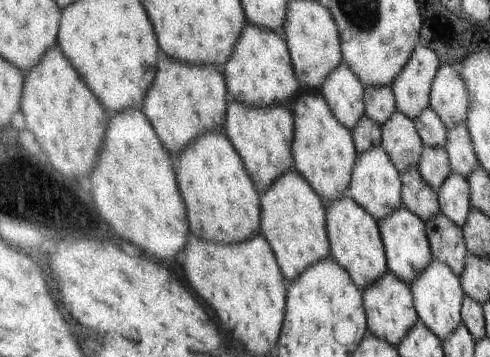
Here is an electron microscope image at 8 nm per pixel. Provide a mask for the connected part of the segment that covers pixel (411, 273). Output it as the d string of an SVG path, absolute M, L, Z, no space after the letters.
M403 206L397 208L385 220L380 220L379 226L386 245L390 271L410 285L413 280L419 278L419 275L426 270L427 264L431 264L431 260L434 259L430 252L429 238L426 236L425 222Z

